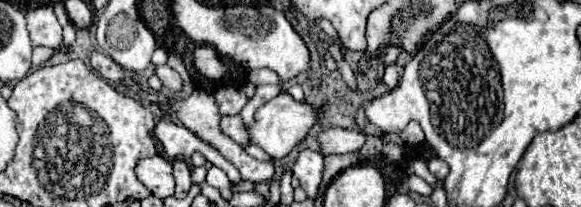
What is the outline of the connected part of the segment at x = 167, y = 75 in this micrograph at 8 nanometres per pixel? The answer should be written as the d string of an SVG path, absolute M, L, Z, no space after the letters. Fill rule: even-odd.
M158 65L158 67L156 67L156 75L160 77L162 85L164 85L166 89L170 89L170 91L178 91L180 85L182 85L180 75L178 75L170 65Z

